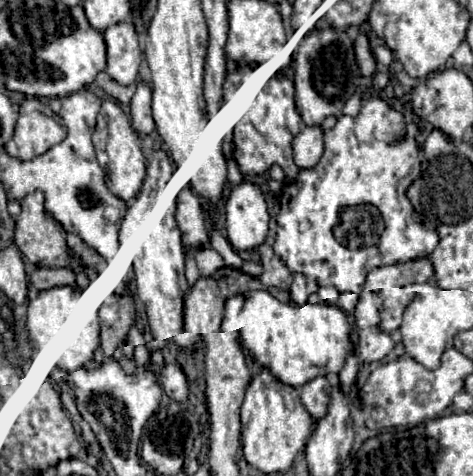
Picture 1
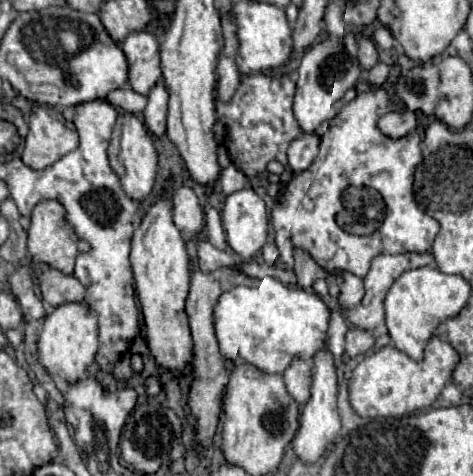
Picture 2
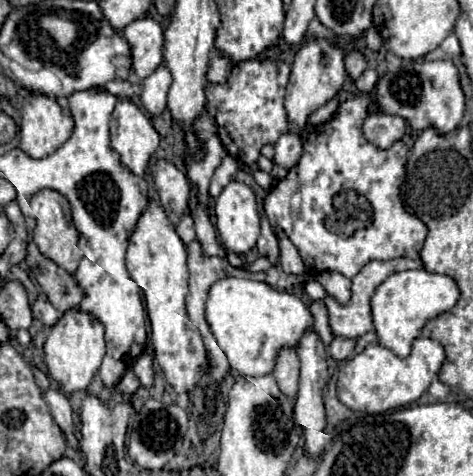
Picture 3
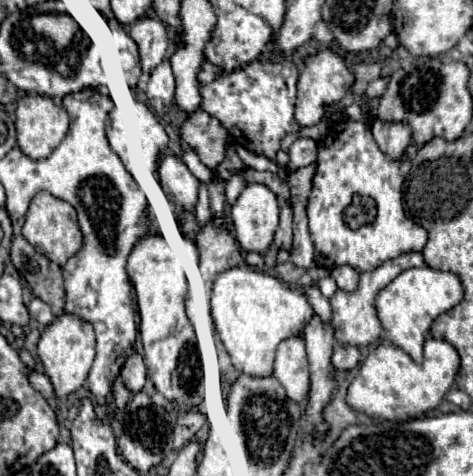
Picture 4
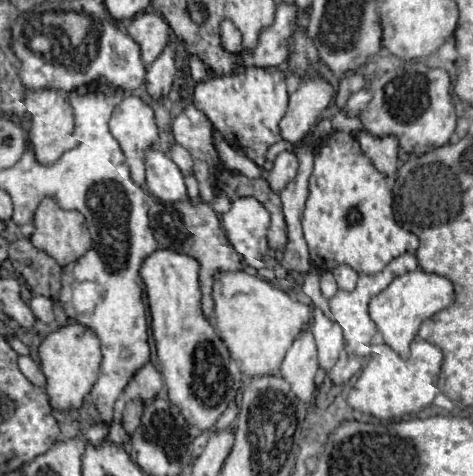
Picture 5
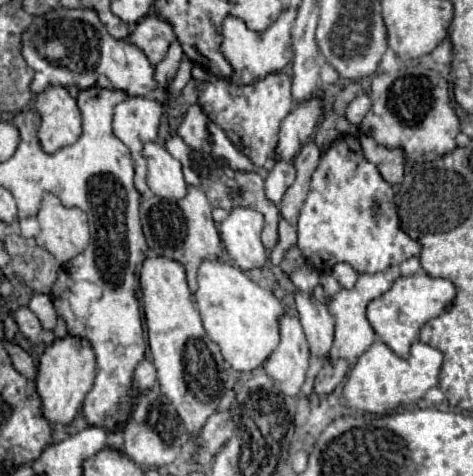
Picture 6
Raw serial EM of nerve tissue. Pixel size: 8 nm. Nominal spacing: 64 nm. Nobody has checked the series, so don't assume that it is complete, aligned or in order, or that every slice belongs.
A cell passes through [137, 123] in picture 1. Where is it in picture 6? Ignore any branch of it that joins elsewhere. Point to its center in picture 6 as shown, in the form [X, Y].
[166, 70]

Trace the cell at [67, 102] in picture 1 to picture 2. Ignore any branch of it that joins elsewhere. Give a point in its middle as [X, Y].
[84, 182]

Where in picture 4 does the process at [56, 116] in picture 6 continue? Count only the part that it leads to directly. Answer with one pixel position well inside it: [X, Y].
[41, 124]

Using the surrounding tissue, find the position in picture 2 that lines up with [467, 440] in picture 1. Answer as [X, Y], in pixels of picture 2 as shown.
[458, 434]

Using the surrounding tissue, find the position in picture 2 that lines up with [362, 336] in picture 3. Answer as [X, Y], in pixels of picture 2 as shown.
[372, 336]

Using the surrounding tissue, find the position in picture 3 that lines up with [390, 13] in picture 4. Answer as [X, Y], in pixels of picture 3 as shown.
[373, 13]

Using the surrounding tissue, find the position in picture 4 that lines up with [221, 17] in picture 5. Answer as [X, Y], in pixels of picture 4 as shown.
[223, 17]

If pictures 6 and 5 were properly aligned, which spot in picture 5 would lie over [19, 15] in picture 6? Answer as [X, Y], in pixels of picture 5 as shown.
[14, 10]

